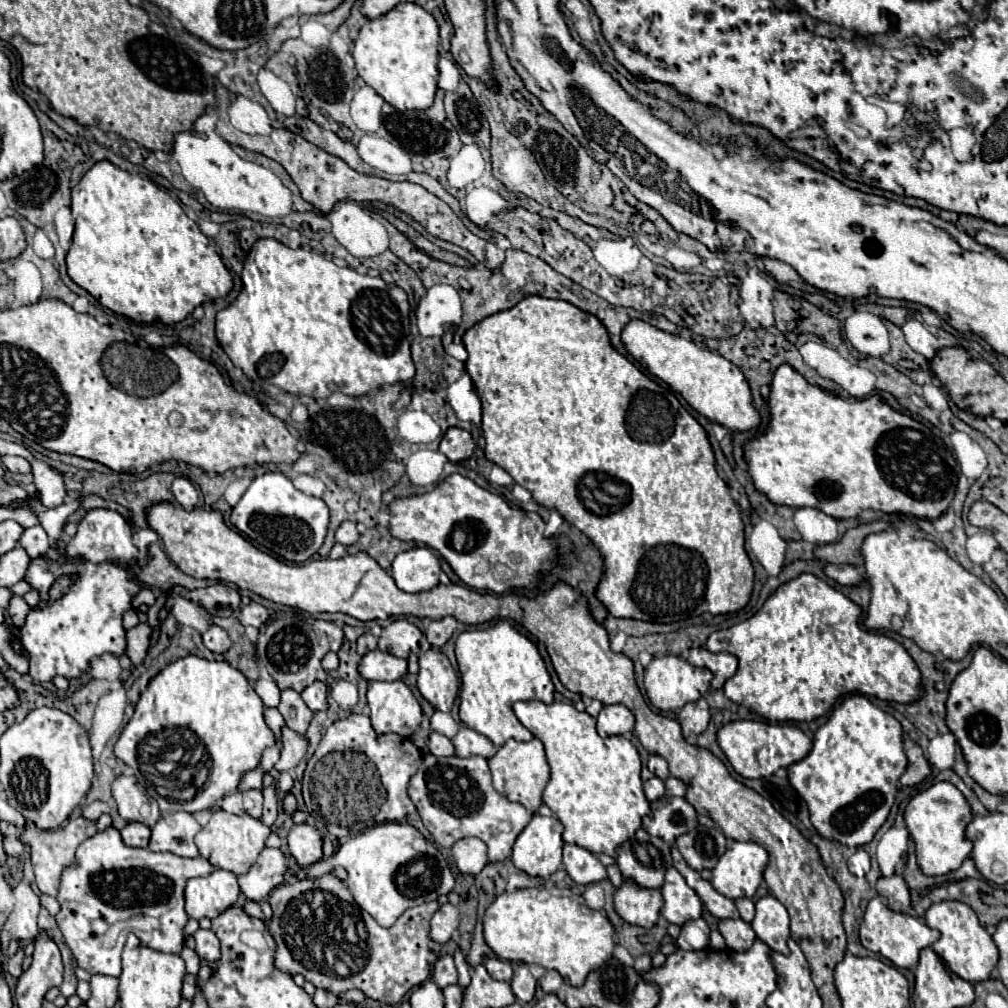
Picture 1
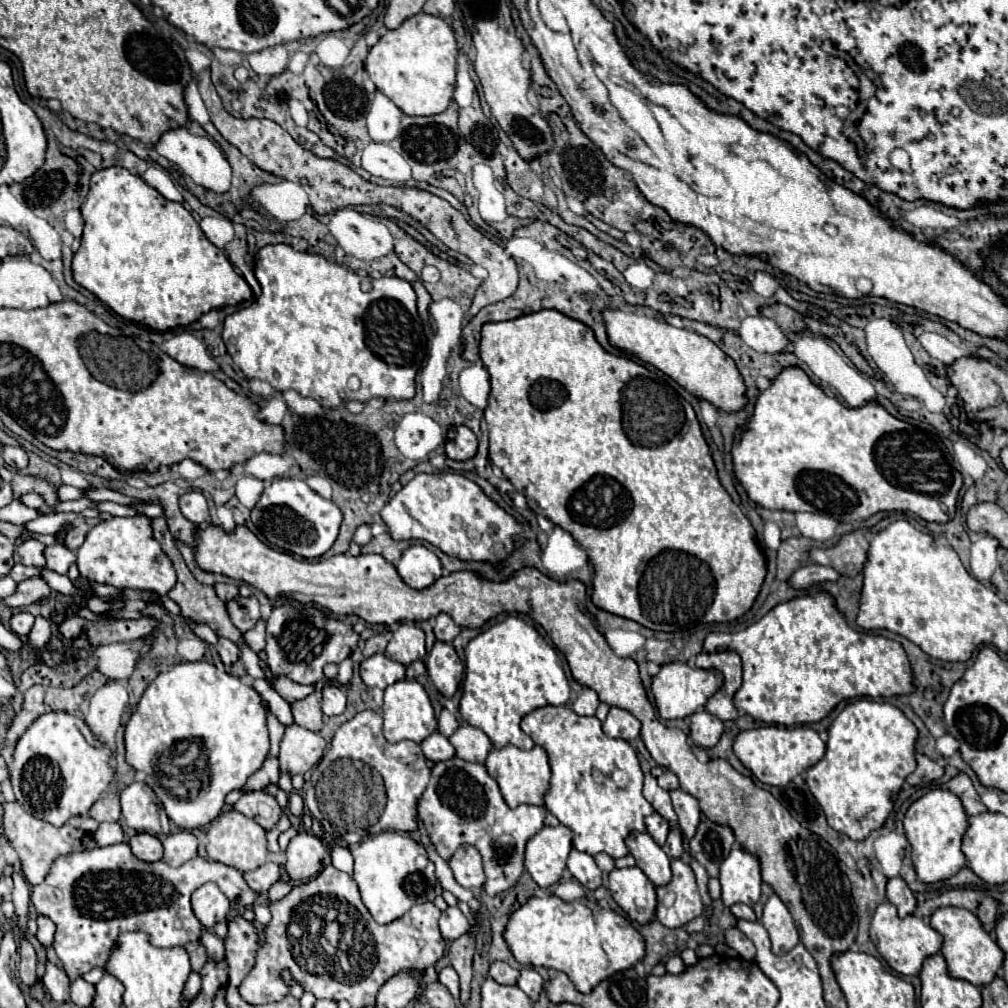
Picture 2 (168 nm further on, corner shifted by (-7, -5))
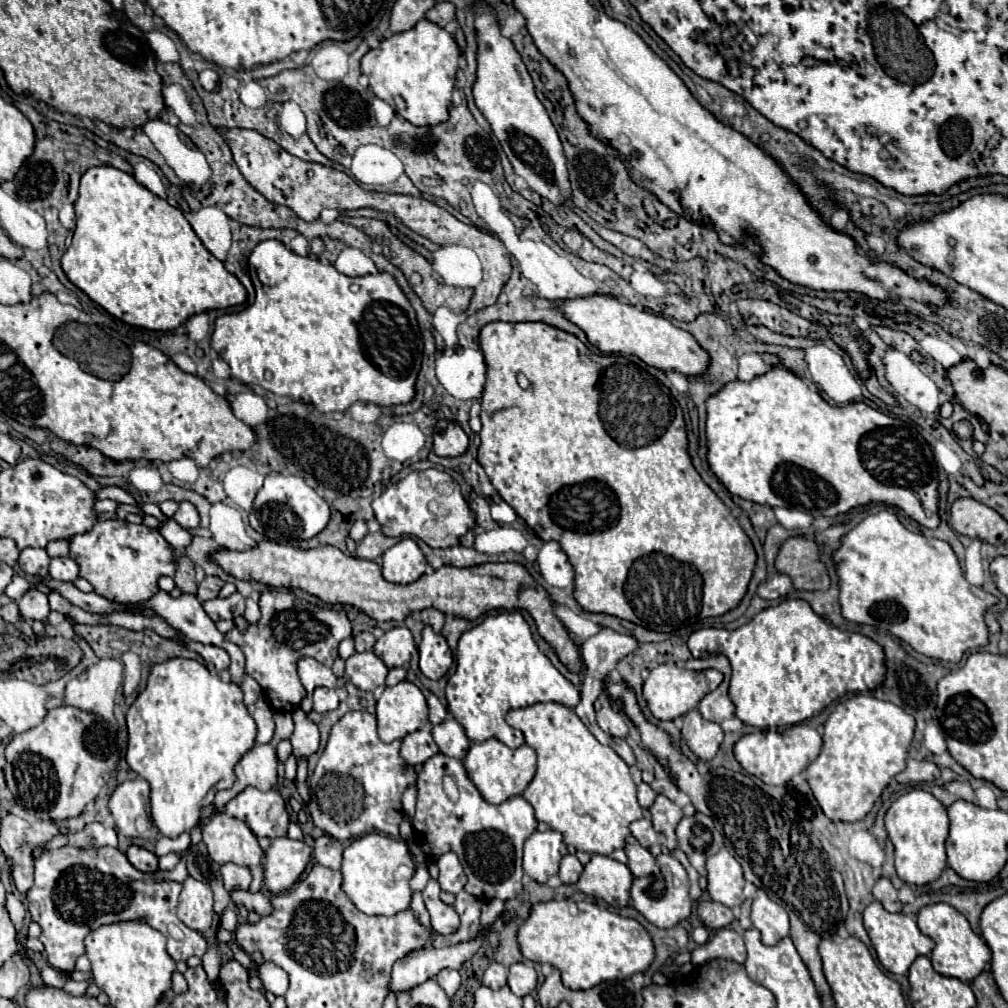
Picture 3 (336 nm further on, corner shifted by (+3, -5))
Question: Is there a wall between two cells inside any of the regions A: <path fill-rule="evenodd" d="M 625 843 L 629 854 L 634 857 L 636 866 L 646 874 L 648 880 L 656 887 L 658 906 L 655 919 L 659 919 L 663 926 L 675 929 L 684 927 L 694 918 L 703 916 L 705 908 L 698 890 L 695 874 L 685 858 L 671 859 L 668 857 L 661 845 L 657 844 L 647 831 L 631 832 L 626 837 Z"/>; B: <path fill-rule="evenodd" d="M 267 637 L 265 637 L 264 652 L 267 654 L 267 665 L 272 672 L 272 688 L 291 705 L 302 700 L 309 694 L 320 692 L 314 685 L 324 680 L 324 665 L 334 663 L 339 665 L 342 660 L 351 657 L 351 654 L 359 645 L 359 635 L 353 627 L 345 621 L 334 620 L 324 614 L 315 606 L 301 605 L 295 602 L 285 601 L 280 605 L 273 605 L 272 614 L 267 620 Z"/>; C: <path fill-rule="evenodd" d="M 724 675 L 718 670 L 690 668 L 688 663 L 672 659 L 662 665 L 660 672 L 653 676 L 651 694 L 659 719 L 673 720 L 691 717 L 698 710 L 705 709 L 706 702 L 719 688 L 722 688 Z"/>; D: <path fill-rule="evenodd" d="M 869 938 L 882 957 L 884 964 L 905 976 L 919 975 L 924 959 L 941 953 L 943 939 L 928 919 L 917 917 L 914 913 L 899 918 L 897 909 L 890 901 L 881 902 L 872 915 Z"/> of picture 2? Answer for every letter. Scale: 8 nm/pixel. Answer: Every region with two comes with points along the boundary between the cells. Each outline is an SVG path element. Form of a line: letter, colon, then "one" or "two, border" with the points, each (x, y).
A: two, border (671, 859), (671, 877), (669, 881), (664, 885), (656, 887)
B: two, border (273, 675), (286, 675), (299, 683), (313, 684)
C: one
D: one

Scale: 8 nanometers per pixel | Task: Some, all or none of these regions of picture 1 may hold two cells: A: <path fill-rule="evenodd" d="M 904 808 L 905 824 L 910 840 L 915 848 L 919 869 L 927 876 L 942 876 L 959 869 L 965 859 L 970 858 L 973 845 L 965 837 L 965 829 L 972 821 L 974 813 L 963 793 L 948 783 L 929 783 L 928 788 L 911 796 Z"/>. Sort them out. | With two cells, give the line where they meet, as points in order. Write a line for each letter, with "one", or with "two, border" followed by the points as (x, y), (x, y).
A: one

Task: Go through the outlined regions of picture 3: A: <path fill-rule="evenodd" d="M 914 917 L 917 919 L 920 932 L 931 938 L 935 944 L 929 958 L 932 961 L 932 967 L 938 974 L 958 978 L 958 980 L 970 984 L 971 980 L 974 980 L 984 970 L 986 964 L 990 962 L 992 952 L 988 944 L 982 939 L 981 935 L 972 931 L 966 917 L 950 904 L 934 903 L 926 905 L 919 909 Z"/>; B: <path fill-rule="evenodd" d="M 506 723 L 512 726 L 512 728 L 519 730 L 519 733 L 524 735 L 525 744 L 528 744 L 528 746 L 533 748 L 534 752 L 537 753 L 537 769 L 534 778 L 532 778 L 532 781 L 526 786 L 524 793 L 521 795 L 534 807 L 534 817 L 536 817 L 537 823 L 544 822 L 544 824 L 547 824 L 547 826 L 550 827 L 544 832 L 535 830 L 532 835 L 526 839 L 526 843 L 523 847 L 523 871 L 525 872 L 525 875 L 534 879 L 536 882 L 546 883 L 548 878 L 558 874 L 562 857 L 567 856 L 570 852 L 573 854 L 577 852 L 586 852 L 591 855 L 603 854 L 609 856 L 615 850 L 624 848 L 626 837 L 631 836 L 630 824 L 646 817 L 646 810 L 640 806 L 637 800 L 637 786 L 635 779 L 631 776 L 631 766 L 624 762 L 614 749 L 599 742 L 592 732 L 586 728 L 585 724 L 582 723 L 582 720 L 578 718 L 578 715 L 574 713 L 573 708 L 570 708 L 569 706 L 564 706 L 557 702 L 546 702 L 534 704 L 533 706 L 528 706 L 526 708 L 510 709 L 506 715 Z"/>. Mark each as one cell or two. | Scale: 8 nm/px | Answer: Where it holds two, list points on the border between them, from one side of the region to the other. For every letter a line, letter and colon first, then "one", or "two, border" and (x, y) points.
A: one
B: two, border (549, 829), (559, 833), (565, 846), (570, 851)

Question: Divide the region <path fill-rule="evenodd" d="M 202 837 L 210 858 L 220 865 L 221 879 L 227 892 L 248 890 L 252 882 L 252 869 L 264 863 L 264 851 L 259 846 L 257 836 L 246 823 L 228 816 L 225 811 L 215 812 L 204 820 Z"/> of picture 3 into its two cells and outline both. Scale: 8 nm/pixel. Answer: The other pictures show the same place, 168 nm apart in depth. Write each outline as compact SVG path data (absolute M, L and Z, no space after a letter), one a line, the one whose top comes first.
M225 811L212 813L207 820L204 820L202 837L210 858L218 865L234 863L252 870L253 867L264 863L264 851L258 844L257 836L254 836L246 823L228 816Z
M234 863L221 864L220 874L225 890L228 893L235 890L248 890L252 882L251 871L245 866L238 866Z

